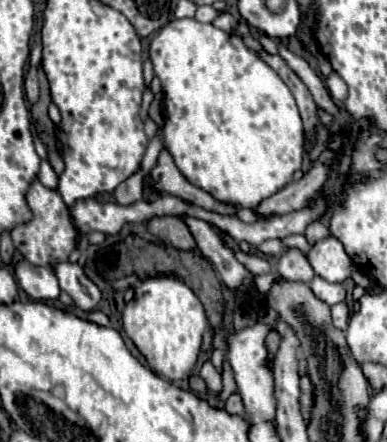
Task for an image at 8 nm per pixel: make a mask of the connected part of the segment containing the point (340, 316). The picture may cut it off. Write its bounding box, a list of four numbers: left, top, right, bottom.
[331,302,350,330]

